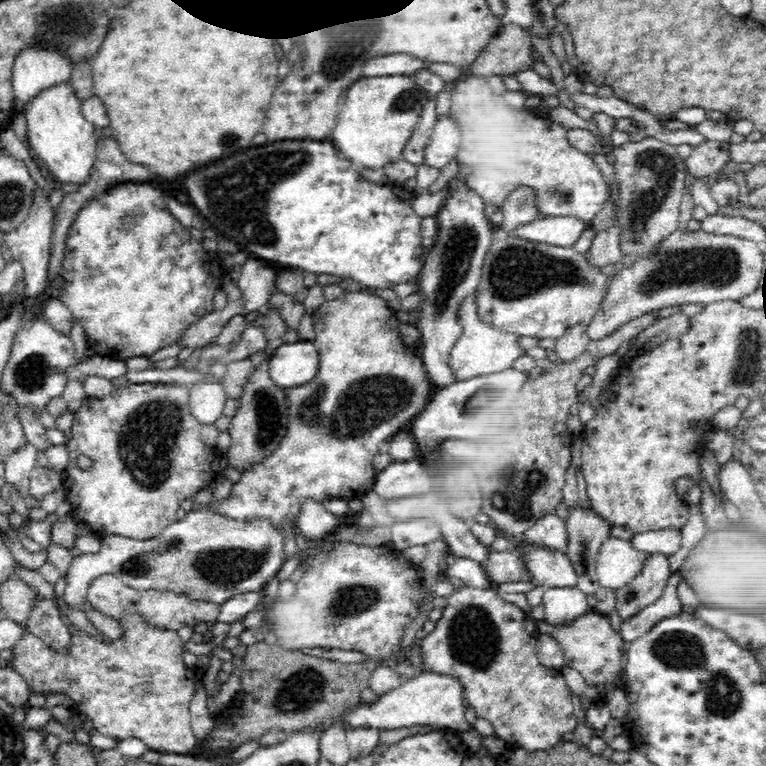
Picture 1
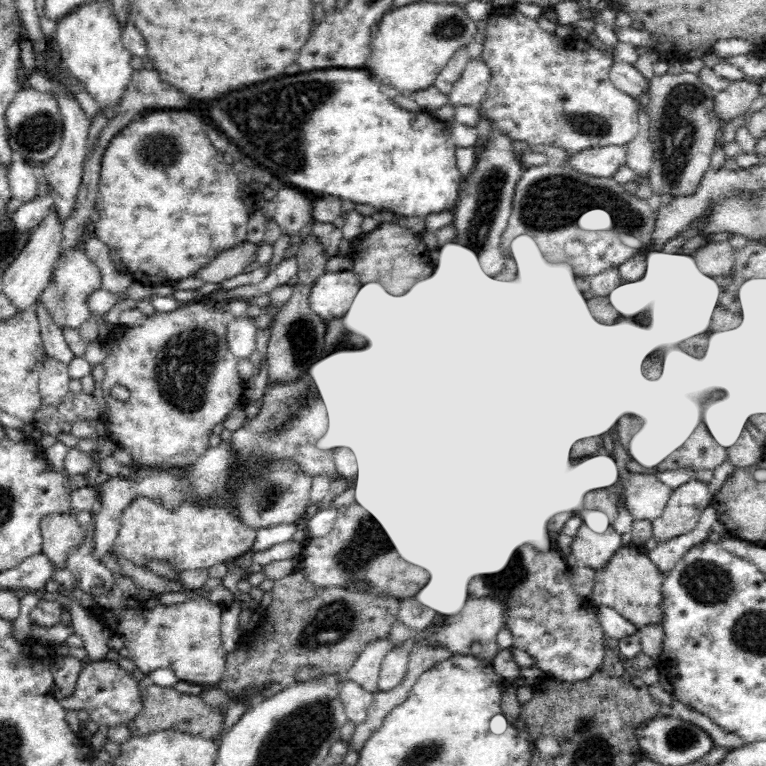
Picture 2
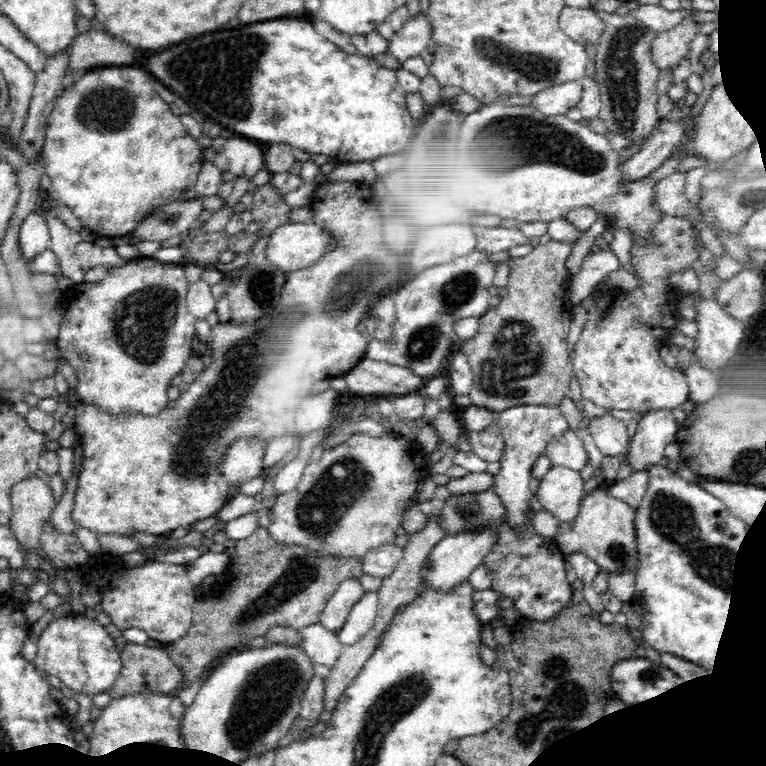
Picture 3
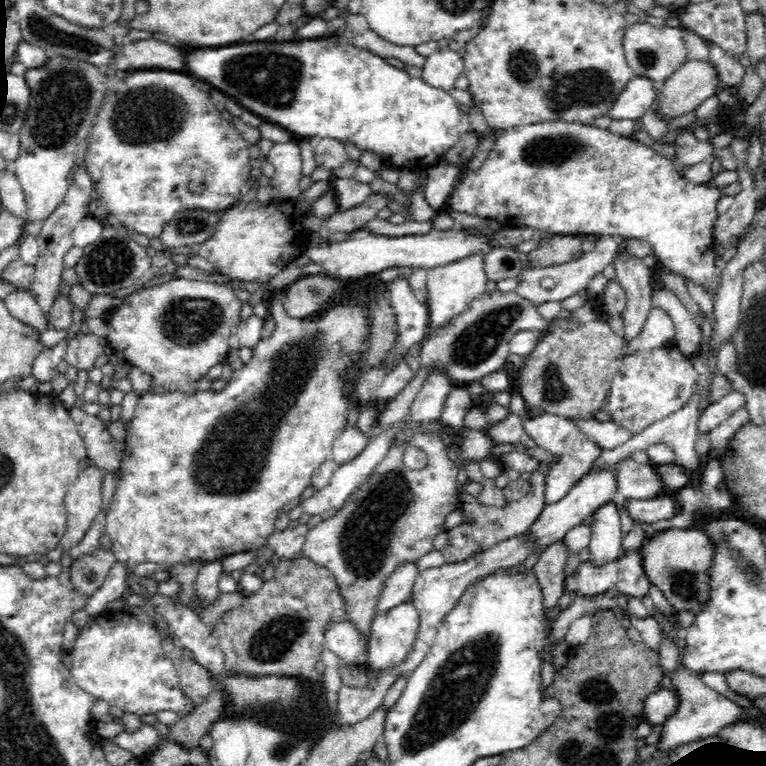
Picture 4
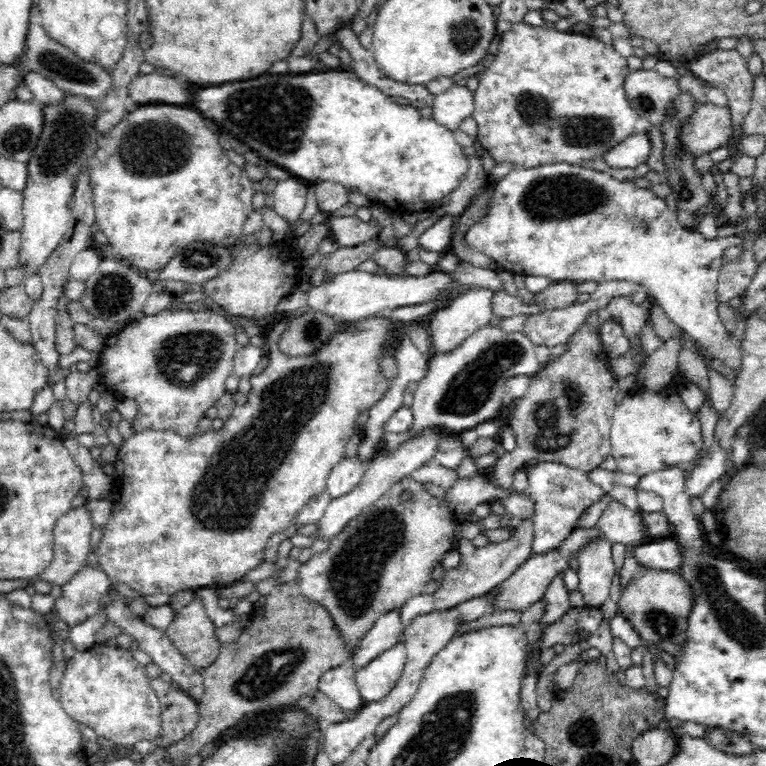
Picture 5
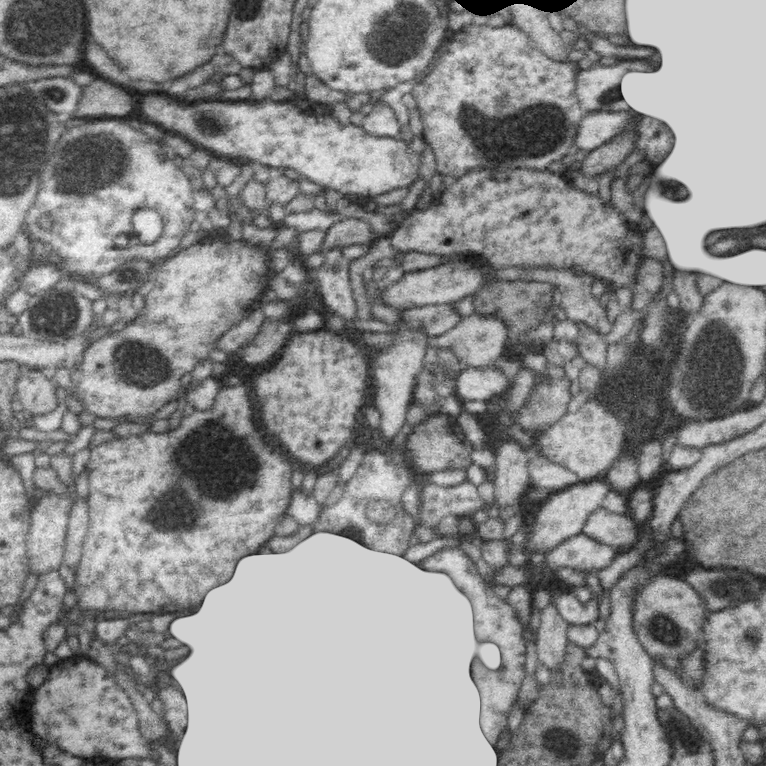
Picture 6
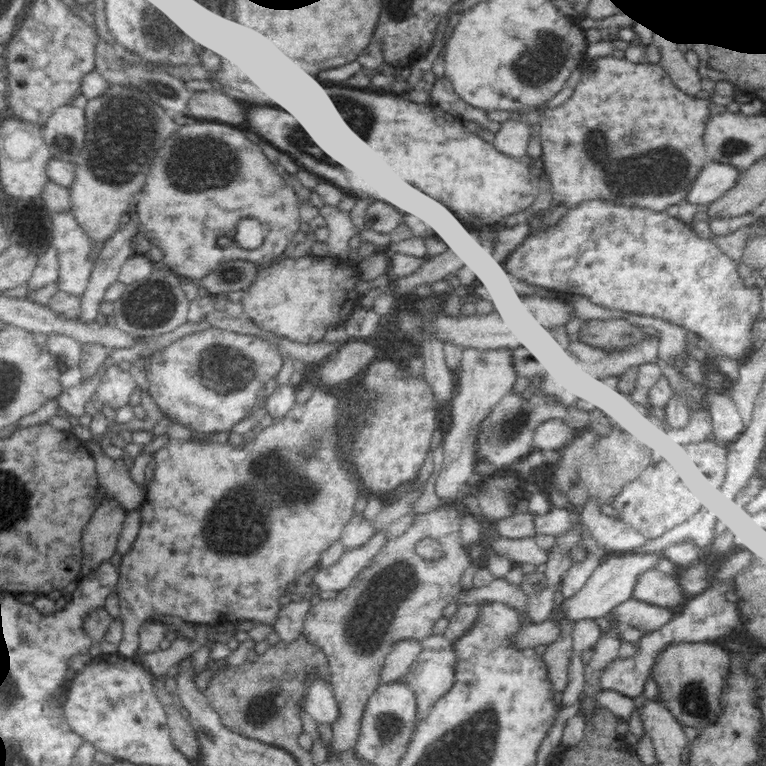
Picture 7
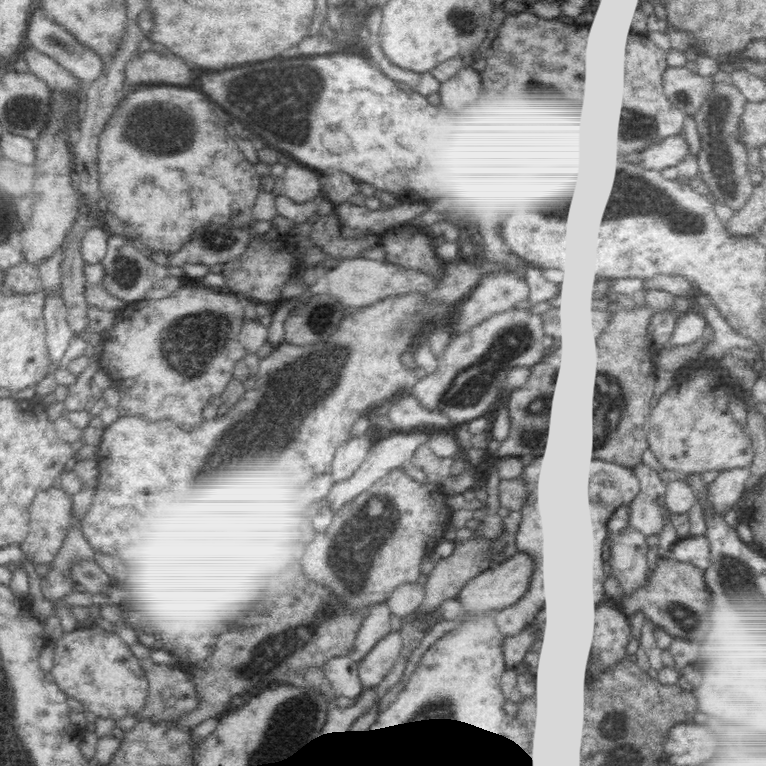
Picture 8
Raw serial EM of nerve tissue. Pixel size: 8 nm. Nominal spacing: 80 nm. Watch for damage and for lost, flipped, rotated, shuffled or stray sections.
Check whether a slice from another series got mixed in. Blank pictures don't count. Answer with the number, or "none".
none

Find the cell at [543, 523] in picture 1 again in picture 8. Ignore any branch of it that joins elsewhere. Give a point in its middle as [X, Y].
[601, 487]

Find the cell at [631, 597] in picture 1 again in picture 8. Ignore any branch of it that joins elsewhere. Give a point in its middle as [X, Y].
[725, 491]

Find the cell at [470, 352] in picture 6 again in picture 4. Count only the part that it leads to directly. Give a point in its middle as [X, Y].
[539, 285]

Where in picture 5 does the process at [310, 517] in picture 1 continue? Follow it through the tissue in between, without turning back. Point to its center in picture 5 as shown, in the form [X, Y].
[349, 473]

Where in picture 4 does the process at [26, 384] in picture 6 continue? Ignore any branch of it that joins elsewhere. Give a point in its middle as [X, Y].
[82, 351]

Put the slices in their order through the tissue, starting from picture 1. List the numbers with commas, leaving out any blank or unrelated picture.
1, 2, 3, 8, 5, 4, 7, 6

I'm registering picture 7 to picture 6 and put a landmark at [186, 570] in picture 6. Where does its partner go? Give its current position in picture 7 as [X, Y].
[233, 586]

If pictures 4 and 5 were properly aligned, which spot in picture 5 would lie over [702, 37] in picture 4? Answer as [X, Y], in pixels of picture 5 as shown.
[709, 87]

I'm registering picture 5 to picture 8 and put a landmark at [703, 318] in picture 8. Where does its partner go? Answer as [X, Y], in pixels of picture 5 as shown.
[656, 318]

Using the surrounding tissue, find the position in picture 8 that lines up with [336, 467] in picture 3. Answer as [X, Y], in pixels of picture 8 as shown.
[369, 504]

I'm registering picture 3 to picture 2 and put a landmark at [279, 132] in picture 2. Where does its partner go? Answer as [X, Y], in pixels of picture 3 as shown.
[227, 86]

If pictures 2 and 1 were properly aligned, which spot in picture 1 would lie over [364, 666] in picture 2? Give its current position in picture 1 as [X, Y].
[332, 735]

